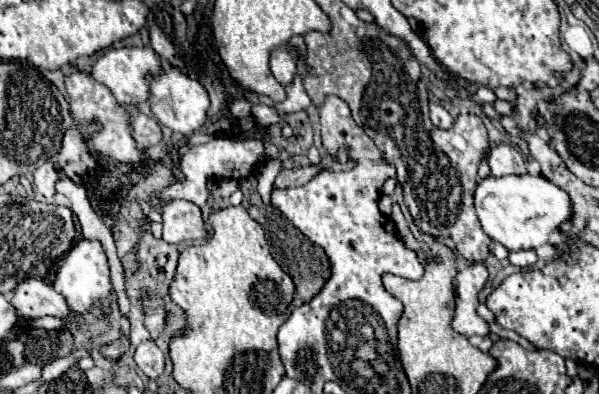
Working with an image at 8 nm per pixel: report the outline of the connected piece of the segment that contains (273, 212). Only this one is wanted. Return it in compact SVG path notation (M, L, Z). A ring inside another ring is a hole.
M272 204L264 206L264 230L266 230L266 240L270 246L270 254L274 256L276 262L280 262L282 270L292 278L296 286L296 294L302 298L302 302L308 302L312 296L318 294L322 284L326 282L326 276L330 276L330 264L322 248L312 244L278 208Z

